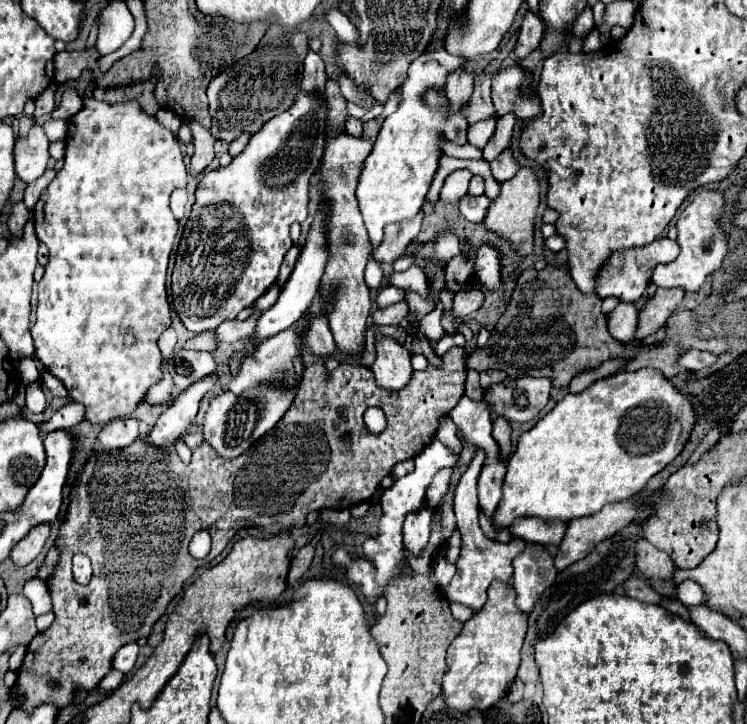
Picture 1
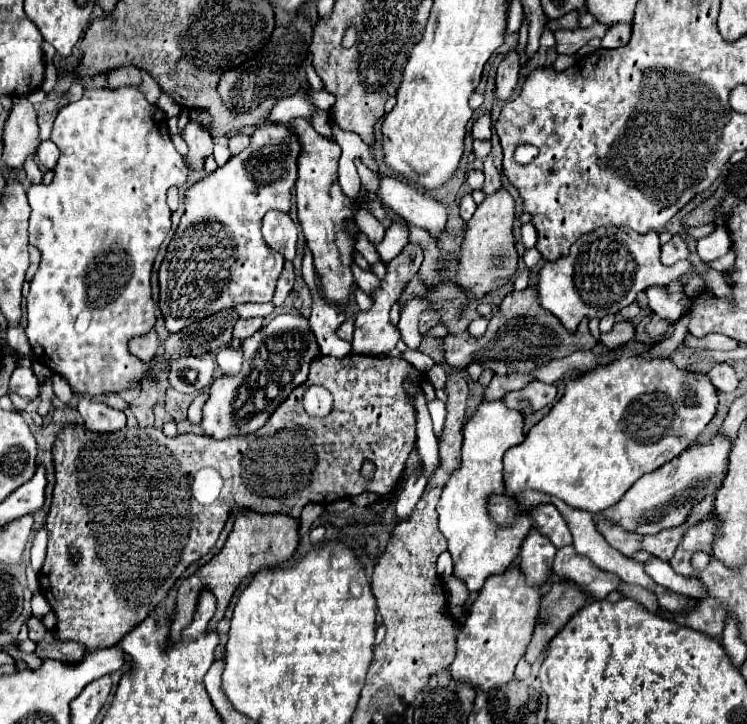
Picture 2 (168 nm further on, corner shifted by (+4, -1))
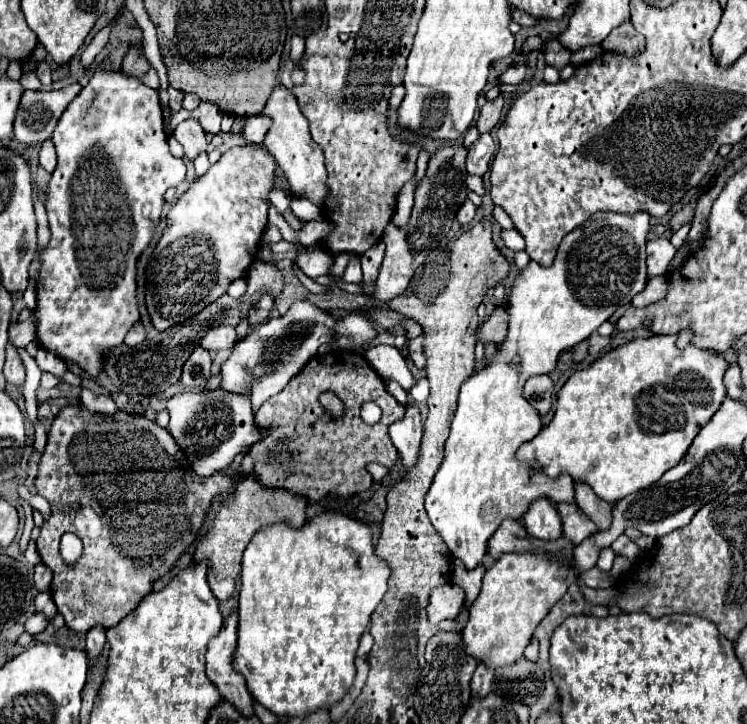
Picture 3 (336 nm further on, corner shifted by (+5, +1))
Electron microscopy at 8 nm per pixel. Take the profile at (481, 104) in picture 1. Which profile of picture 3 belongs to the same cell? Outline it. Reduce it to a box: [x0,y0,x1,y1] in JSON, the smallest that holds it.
[466,134,494,176]

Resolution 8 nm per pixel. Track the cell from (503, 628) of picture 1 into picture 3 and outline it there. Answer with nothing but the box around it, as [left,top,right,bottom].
[462,554,570,670]

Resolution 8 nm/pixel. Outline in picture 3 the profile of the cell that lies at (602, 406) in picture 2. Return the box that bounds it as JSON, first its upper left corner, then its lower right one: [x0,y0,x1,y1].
[518,334,730,502]

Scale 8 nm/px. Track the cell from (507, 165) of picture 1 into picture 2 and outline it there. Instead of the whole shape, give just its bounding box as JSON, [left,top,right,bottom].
[483,158,501,194]

